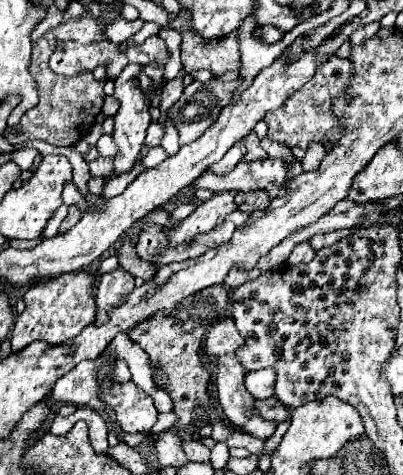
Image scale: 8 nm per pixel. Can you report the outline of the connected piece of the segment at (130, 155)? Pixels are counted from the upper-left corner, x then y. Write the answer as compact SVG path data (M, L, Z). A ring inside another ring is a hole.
M131 64L131 66L123 68L123 72L119 74L119 78L115 78L115 98L119 98L119 104L121 104L119 110L117 110L117 114L115 114L115 118L113 118L115 120L113 142L117 144L117 154L113 158L113 174L105 176L105 182L131 170L131 166L135 164L143 148L145 130L151 124L151 116L149 116L147 106L145 106L145 94L143 94L143 90L139 86L133 84L133 78L137 78L139 72L141 72L141 66L139 64Z

